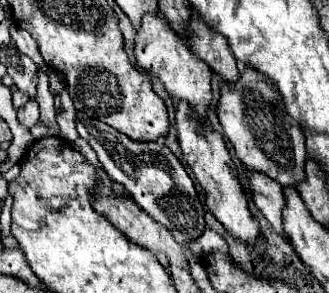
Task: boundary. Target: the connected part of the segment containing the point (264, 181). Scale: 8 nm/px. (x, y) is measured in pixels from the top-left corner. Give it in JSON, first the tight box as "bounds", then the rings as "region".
{"bounds":[249,173,289,239],"region":[[[249,173],[249,183],[257,209],[273,225],[275,233],[279,233],[283,239],[289,239],[283,229],[283,207],[287,203],[283,187],[263,173]]]}

